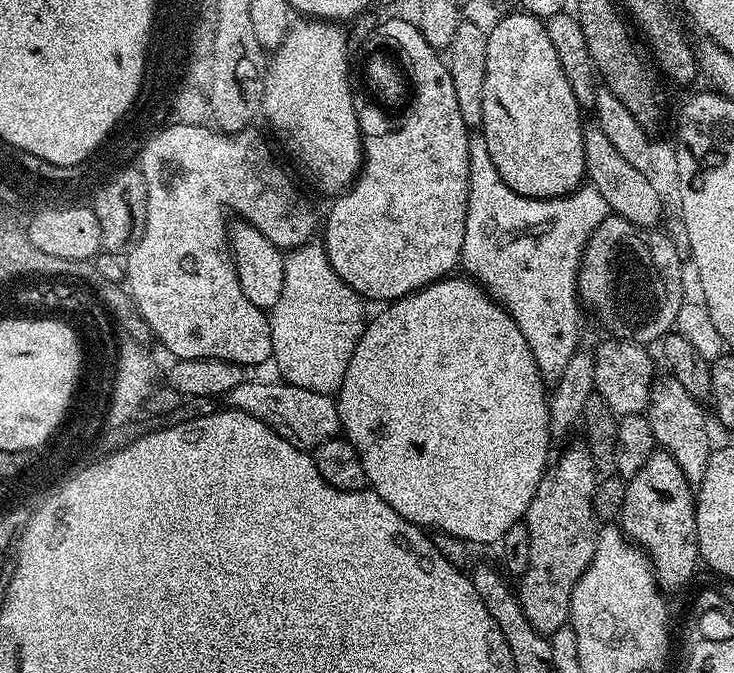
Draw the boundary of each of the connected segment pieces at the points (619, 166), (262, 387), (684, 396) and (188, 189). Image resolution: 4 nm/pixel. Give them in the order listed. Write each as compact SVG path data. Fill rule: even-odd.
M595 122L584 124L584 170L587 183L596 188L602 198L606 198L609 209L615 215L645 229L655 229L661 223L665 215L664 204L660 201L659 190L652 185L651 175L630 166L630 162L626 162L626 158L618 154L614 142L606 138L600 125Z
M249 380L238 391L239 411L263 422L268 428L286 438L291 444L305 450L315 450L332 437L339 437L342 429L336 401L324 392L315 392L315 387L300 388L287 382L256 382Z
M671 378L657 379L652 389L652 399L648 401L646 415L650 422L650 430L654 434L657 445L669 452L686 474L689 482L698 482L706 472L706 462L714 451L714 443L708 437L708 420L700 409L701 401L686 390L682 390L682 382Z
M174 123L171 131L157 136L144 153L144 172L149 183L148 233L133 243L126 289L153 336L163 337L170 354L180 360L210 358L254 366L273 359L269 317L238 286L238 274L228 251L223 208L233 208L237 217L263 232L271 233L272 228L296 228L297 245L311 241L315 237L312 235L318 232L318 220L316 224L311 206L272 157L267 138L254 129L249 126L235 134L225 134L212 126ZM162 174L168 174L167 180Z

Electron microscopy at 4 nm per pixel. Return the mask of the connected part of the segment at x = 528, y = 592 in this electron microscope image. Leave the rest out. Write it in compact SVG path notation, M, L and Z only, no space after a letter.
M583 443L572 444L560 457L553 459L544 469L544 476L538 482L538 490L530 502L523 523L530 534L530 566L526 566L524 575L518 580L518 595L526 622L535 632L549 638L569 623L570 598L578 578L588 569L590 558L594 558L596 537L598 535L598 517L594 510L594 490L598 483L595 463Z

